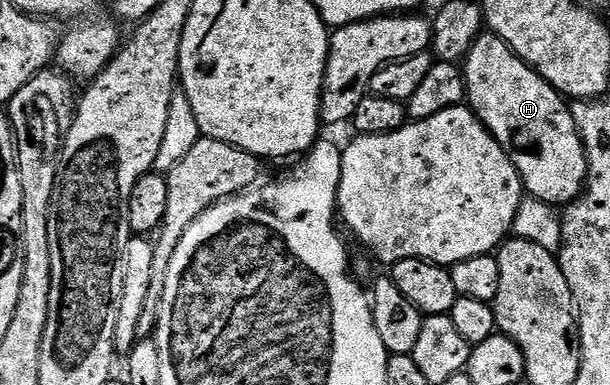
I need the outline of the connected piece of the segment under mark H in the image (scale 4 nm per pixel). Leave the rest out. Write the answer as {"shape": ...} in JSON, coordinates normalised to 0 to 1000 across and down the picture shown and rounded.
{"shape":[[[792,86],[782,99],[759,156],[759,192],[767,275],[782,312],[807,345],[811,366],[818,366],[818,377],[839,403],[856,488],[872,514],[902,532],[931,532],[951,517],[962,483],[966,431],[959,416],[959,374],[946,343],[934,270],[920,244],[807,86]]]}

